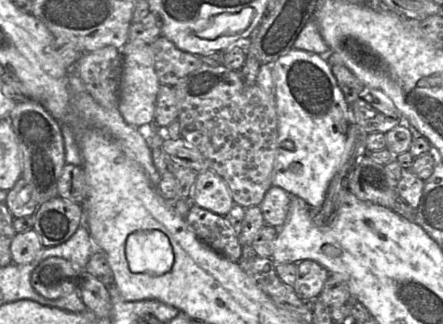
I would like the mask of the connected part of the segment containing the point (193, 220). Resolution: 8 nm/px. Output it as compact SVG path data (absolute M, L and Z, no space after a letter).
M191 203L186 222L198 238L216 252L234 262L242 258L243 247L239 237L226 221L225 216Z

